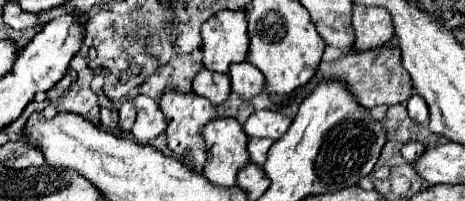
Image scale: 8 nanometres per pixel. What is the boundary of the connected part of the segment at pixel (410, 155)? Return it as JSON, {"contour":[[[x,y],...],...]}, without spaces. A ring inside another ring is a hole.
{"contour":[[[411,141],[411,143],[405,143],[405,145],[401,147],[401,155],[403,155],[403,159],[405,159],[407,163],[413,163],[423,151],[425,151],[425,145],[419,143],[419,141]]]}

